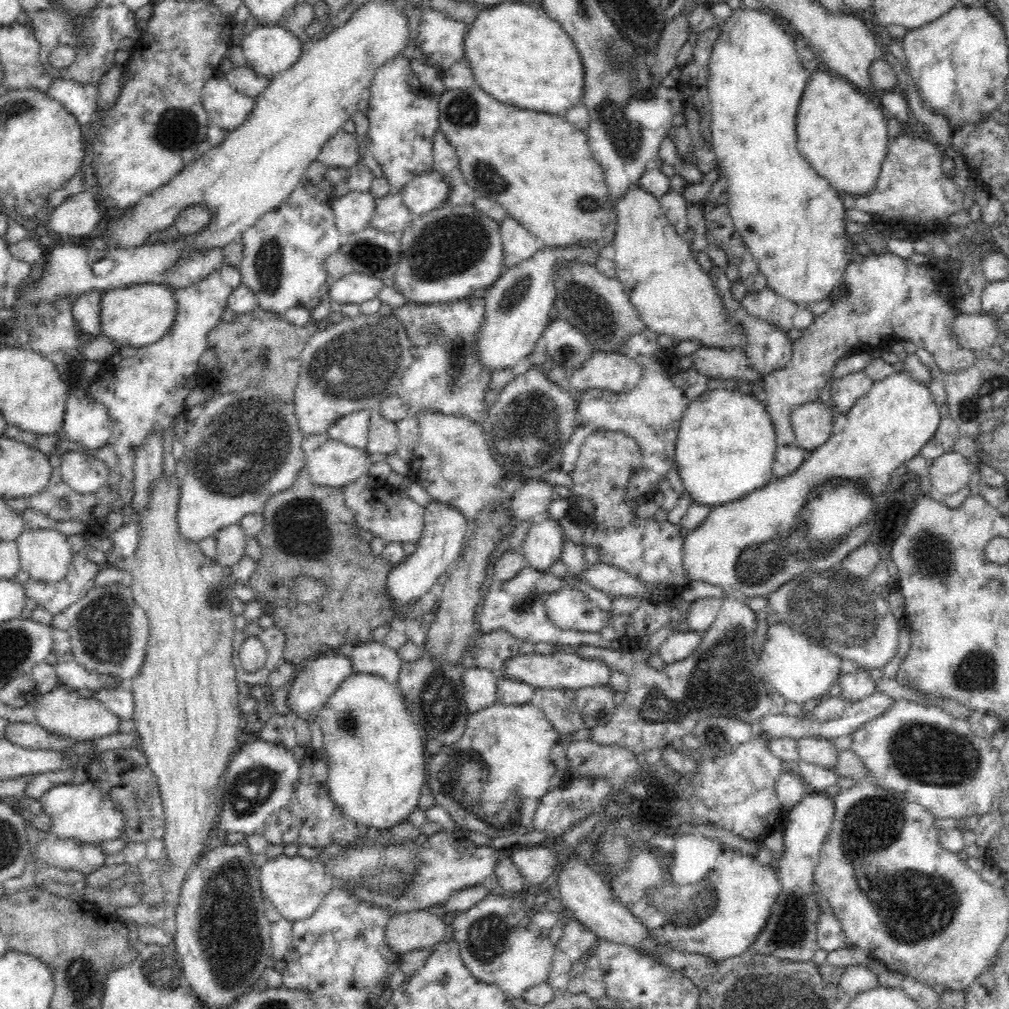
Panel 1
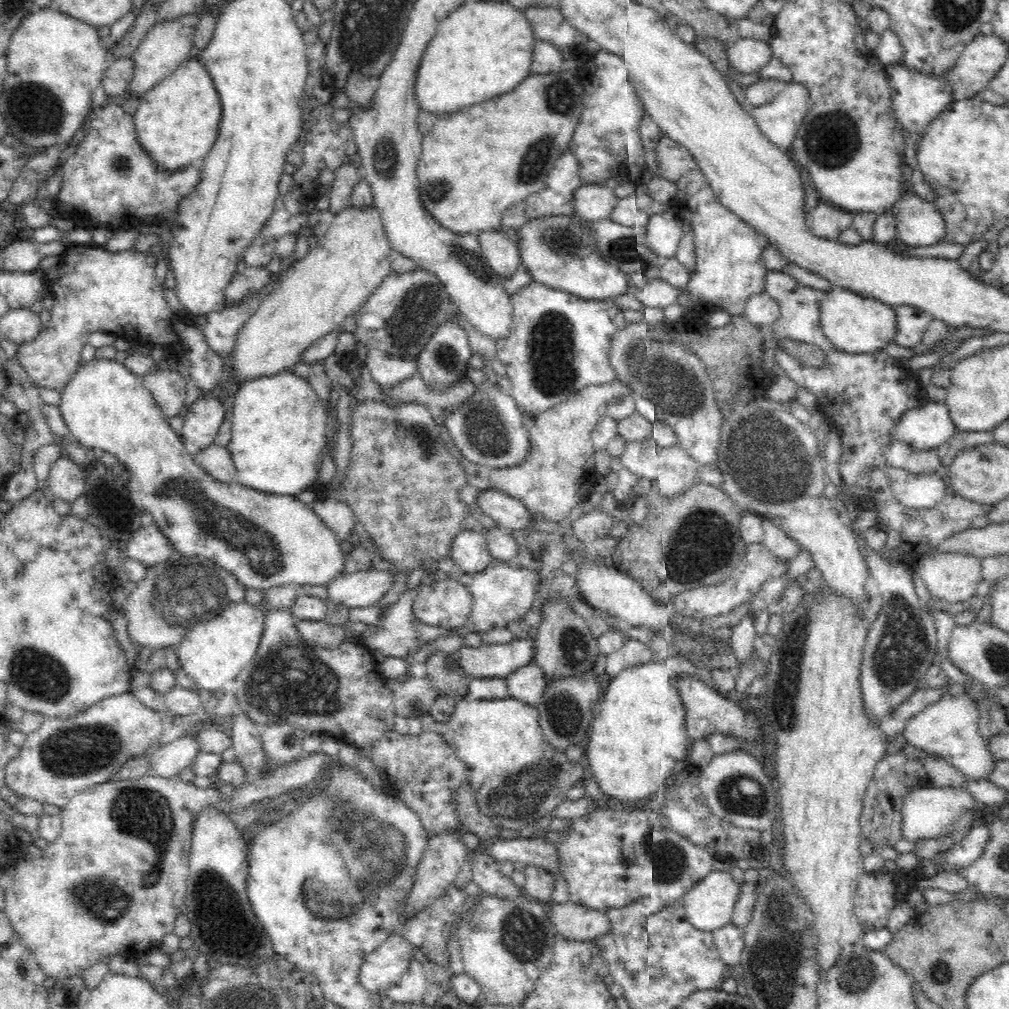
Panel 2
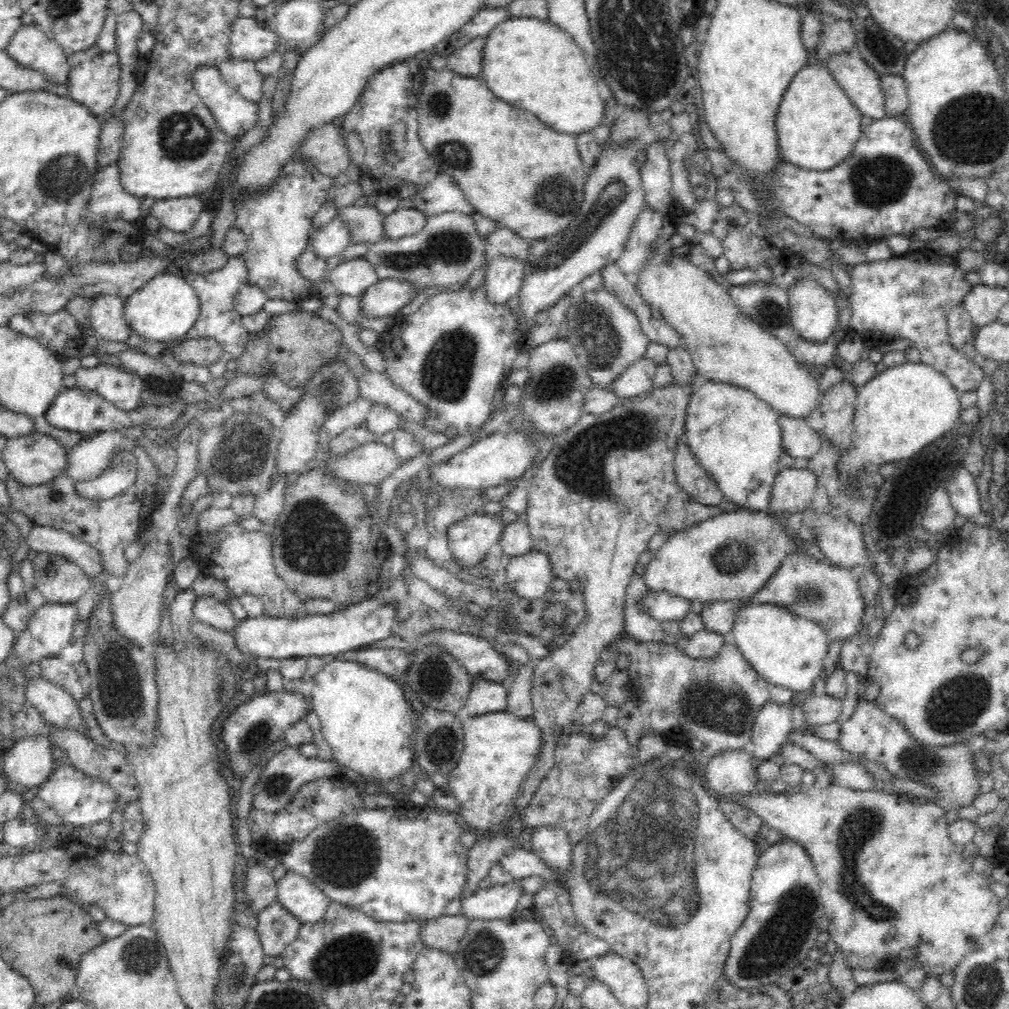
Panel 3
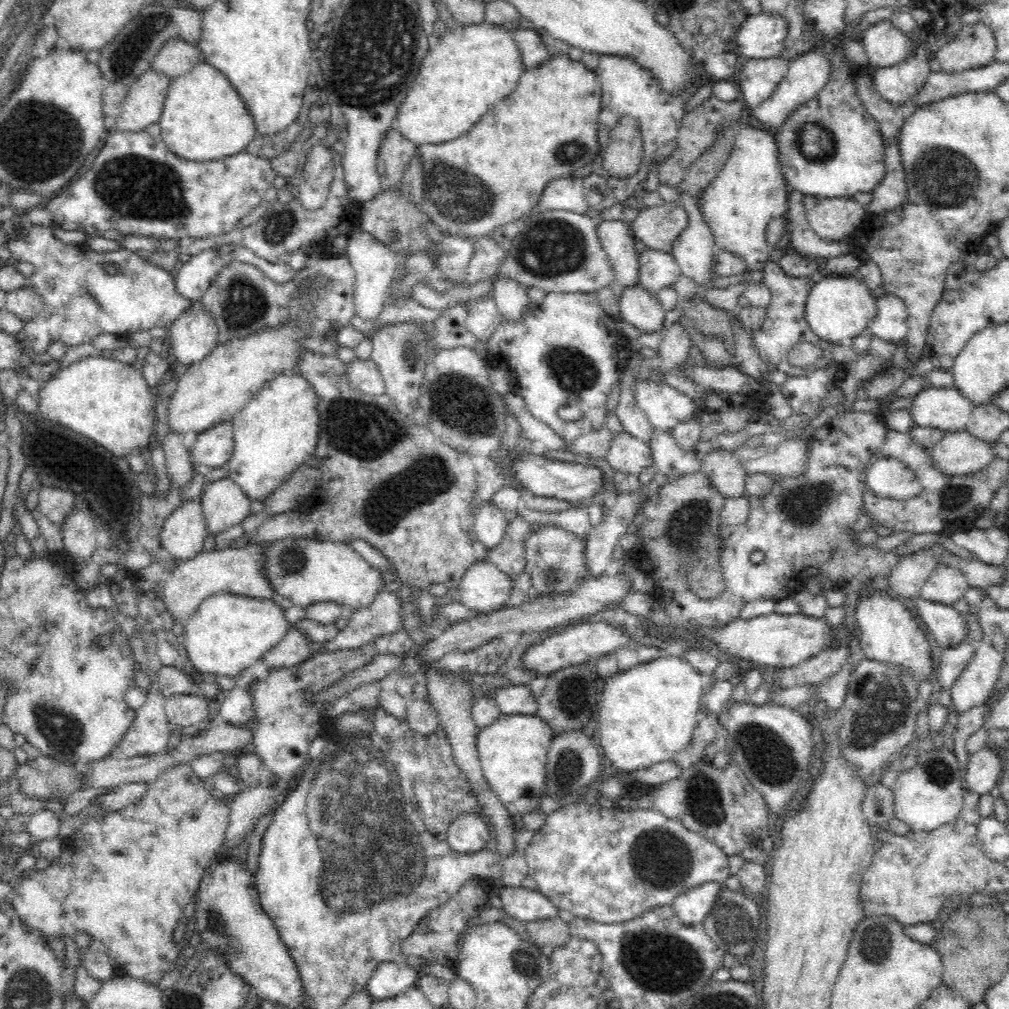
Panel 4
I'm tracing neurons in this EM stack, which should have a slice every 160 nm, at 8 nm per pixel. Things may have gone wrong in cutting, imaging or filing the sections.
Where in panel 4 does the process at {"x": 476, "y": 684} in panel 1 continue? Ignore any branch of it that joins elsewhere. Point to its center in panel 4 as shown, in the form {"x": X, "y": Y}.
{"x": 516, "y": 700}

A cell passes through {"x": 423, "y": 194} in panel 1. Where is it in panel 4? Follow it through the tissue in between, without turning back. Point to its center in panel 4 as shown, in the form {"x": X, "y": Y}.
{"x": 616, "y": 238}

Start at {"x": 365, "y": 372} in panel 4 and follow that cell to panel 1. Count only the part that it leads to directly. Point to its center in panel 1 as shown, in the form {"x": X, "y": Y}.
{"x": 607, "y": 370}

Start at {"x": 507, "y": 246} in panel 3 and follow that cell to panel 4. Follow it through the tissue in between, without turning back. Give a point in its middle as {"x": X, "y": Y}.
{"x": 487, "y": 255}

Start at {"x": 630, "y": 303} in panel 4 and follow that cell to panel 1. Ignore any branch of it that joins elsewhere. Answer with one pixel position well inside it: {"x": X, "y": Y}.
{"x": 446, "y": 254}

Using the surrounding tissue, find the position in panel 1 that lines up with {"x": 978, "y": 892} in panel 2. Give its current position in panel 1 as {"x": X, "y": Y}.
{"x": 30, "y": 883}

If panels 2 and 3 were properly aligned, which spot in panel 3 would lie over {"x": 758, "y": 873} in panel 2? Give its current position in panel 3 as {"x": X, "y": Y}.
{"x": 250, "y": 864}

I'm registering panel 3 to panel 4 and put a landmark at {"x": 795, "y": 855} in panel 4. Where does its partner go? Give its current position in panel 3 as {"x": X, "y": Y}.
{"x": 213, "y": 855}

